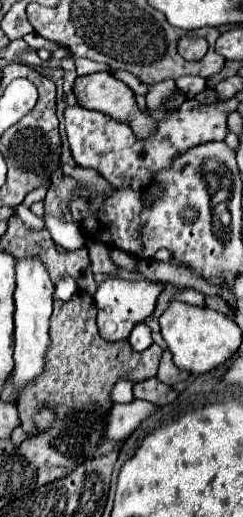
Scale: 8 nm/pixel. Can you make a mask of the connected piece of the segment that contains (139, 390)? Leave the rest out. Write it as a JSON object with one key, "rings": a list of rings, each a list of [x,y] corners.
{"rings":[[[147,379],[147,381],[139,381],[133,387],[133,395],[137,399],[145,399],[149,403],[153,403],[155,407],[163,407],[169,405],[177,399],[177,391],[169,385],[163,385],[157,379]]]}

